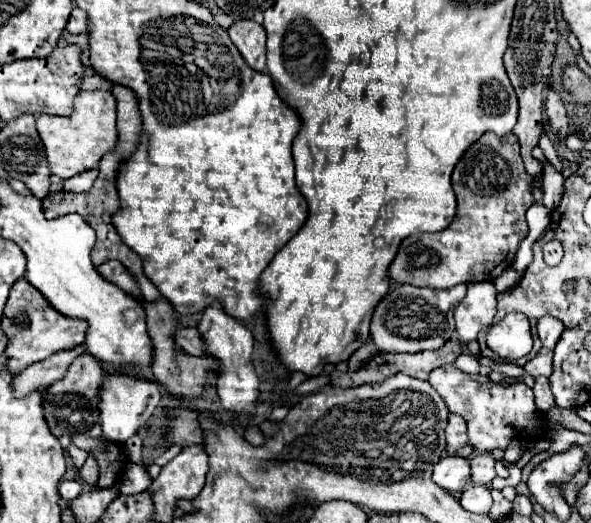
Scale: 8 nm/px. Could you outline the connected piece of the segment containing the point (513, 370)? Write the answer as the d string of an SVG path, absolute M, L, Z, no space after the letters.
M481 355L478 357L478 361L483 366L490 367L493 371L505 371L505 374L515 379L520 379L520 377L523 377L526 374L523 367L513 363L497 363L496 361Z

